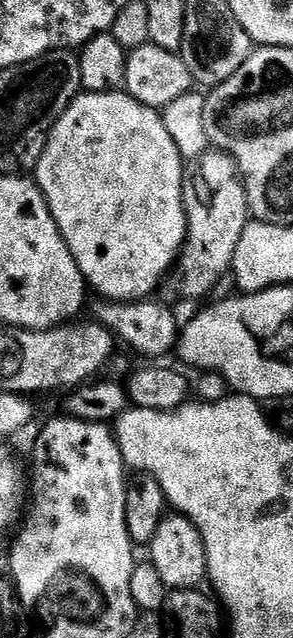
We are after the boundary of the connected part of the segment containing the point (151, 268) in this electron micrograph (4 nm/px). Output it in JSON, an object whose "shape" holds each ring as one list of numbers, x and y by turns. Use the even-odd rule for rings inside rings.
{"shape":[[110,34,95,36,90,43,79,49,78,55,82,66,82,82,80,83,80,95,64,111,58,123,53,126,52,133,48,135,48,141,44,147,42,158,34,169,34,183,43,192,50,214,70,250,74,254,74,262,78,262,78,270,82,270,85,285,92,288,108,302,130,304,138,300,147,300,153,295,156,287,165,283,166,277,173,271,174,265,180,259,180,252,184,249,184,240,188,236,188,219,184,209,184,182,186,179,186,162,180,157,178,146,174,146,174,138,170,138,164,125,163,115,157,109,147,108,142,102,138,102,127,91,121,90,126,82,126,66,128,65,129,49,123,48]]}

